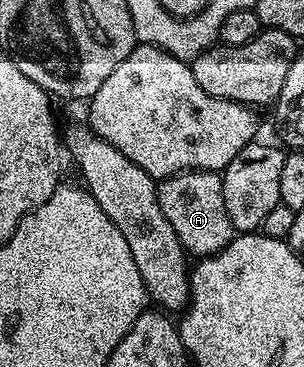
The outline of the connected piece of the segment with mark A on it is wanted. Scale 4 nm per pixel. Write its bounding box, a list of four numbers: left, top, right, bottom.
[157,169,234,258]

